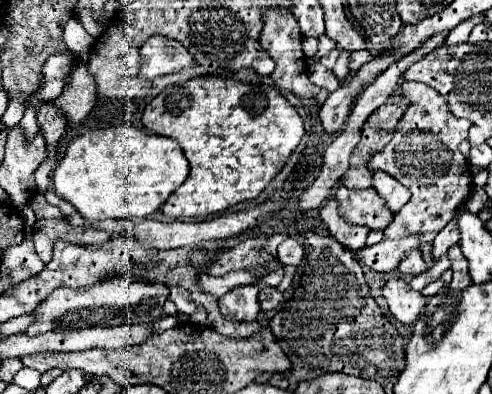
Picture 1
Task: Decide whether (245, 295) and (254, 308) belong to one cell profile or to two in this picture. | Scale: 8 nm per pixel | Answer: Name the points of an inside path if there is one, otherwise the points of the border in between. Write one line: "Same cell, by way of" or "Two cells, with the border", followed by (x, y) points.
Same cell, by way of (250, 301)

